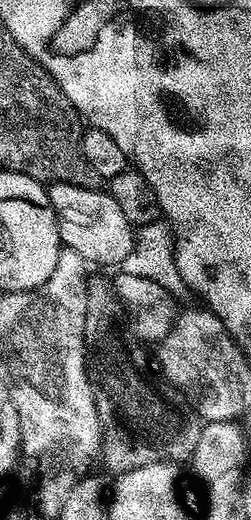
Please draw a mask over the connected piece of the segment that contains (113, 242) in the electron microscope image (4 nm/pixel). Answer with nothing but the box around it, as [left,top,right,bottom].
[47,184,134,266]

